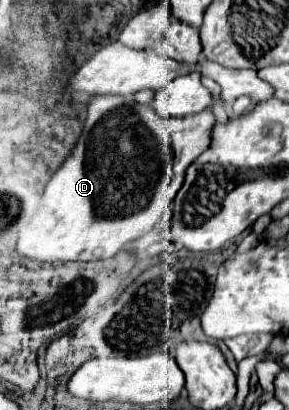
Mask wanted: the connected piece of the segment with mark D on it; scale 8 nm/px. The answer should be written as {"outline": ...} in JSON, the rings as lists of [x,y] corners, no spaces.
{"outline":[[[91,96],[89,102],[87,102],[87,120],[85,120],[83,132],[81,132],[79,140],[75,142],[71,154],[65,158],[65,162],[59,166],[59,170],[47,182],[45,194],[43,194],[43,208],[33,218],[29,228],[19,234],[17,252],[21,252],[23,256],[27,256],[31,260],[39,260],[39,262],[71,262],[71,260],[87,262],[87,260],[105,260],[105,258],[115,256],[117,252],[121,252],[125,248],[125,244],[133,242],[135,238],[143,236],[143,234],[147,234],[149,230],[153,230],[155,224],[169,212],[175,194],[183,186],[185,170],[205,150],[205,146],[209,146],[209,130],[213,128],[213,124],[215,124],[215,116],[213,116],[211,108],[207,108],[203,112],[197,112],[197,114],[191,114],[191,116],[185,116],[185,118],[165,118],[163,120],[161,116],[157,116],[157,112],[153,108],[137,104],[135,100],[131,100],[127,96]]]}

